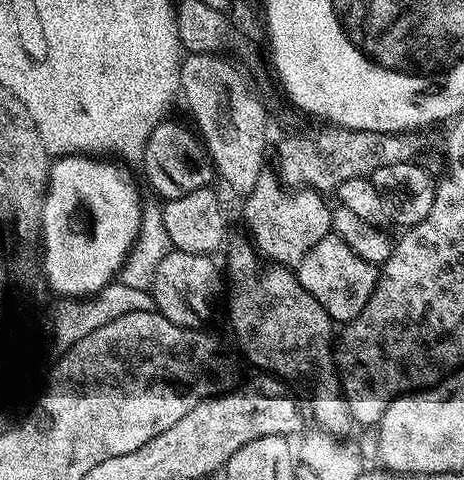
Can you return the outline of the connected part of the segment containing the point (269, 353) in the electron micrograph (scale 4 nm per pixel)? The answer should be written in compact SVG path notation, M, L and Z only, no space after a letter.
M230 240L227 245L227 253L229 249L229 277L233 280L233 286L229 289L229 325L233 328L233 333L237 336L237 345L241 348L241 353L254 365L257 369L262 369L265 375L272 375L274 378L280 379L282 382L288 383L288 381L306 381L309 384L309 389L313 394L309 397L309 409L307 405L307 413L313 416L313 425L318 430L332 435L341 435L339 433L349 433L352 429L355 429L355 422L351 411L347 407L347 399L344 397L341 391L341 379L337 372L337 366L335 364L335 323L327 315L327 311L323 311L323 307L319 307L319 303L315 303L315 299L306 289L299 283L296 272L292 268L286 267L280 263L269 263L266 269L261 269L261 261L258 250L254 248L248 240L245 241L233 241Z

